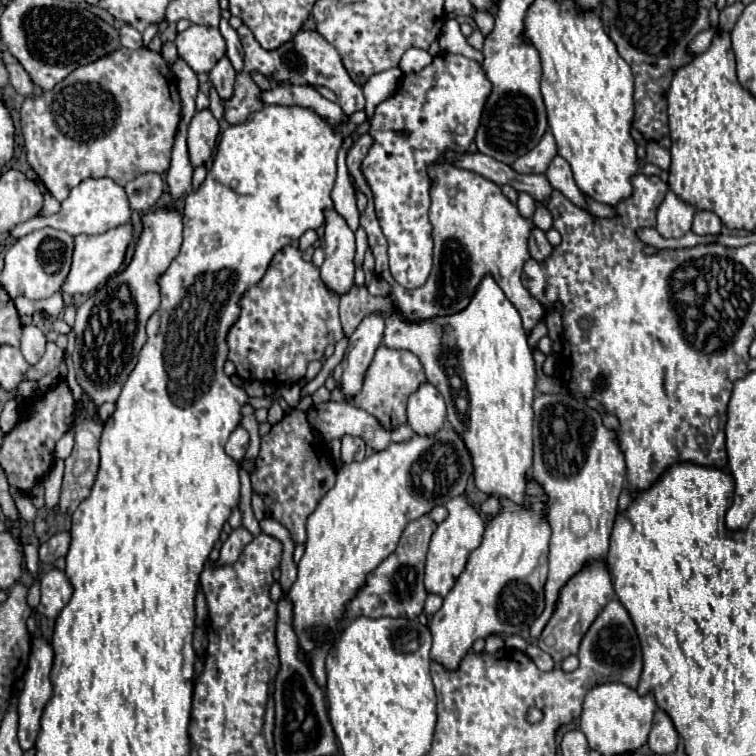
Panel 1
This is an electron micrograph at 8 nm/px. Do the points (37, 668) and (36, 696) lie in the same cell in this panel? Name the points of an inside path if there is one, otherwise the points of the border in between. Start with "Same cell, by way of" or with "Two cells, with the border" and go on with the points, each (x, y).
Same cell, by way of (30, 682)

